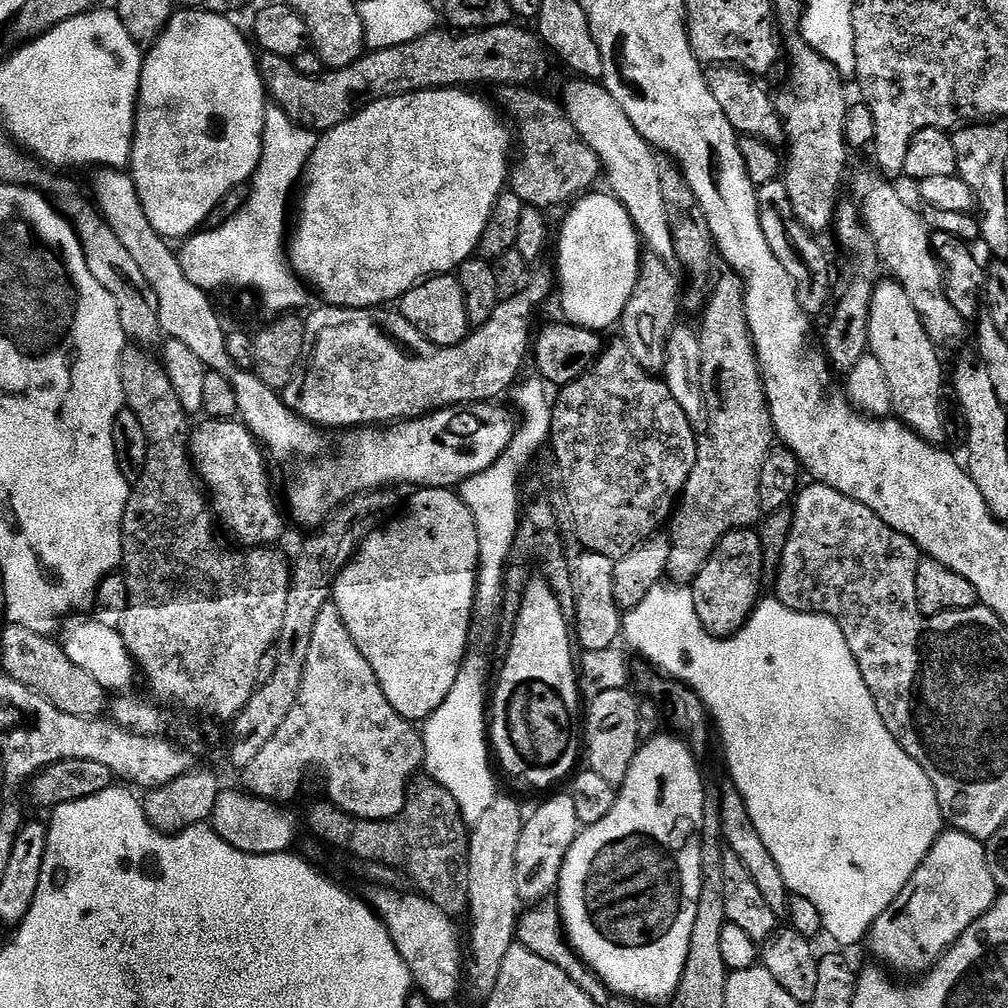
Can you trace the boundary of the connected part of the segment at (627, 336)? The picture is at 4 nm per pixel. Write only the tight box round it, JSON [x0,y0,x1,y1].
[618,254,682,374]

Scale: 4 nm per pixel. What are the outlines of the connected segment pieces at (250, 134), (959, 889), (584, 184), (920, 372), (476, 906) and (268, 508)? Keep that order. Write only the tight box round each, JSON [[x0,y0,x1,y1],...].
[[130,10,266,242],[866,830,997,978],[499,86,602,210],[868,279,946,446],[466,795,526,1002],[188,418,286,546]]

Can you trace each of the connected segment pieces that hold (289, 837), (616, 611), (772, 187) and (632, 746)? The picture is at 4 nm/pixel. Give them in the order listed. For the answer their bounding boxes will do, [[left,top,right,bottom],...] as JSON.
[[210,790,296,854],[570,550,622,652],[756,178,830,318],[582,687,642,789]]

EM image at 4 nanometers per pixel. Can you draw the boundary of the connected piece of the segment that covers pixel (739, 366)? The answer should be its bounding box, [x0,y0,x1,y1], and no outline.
[667,270,774,586]

